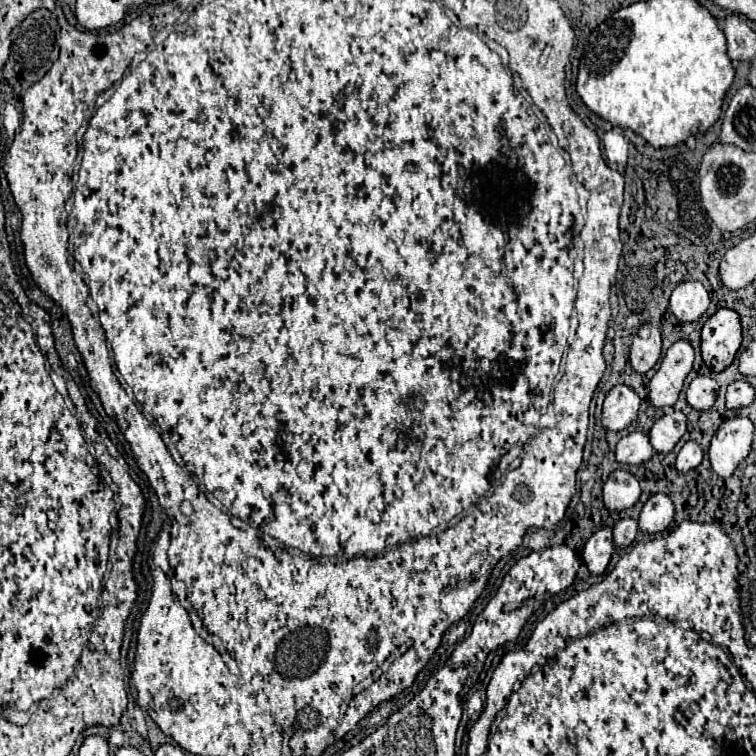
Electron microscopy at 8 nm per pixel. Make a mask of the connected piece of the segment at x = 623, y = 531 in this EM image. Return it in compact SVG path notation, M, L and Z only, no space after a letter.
M633 518L619 520L613 526L613 544L619 548L627 548L637 536L637 522Z

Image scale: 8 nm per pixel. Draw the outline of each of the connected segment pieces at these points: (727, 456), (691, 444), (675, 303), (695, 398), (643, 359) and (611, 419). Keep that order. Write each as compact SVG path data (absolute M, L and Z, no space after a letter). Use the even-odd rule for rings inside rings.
M743 416L727 418L709 446L711 468L717 476L729 478L741 460L747 458L753 442L753 422Z
M689 440L685 442L685 446L679 450L677 454L677 460L675 460L675 468L679 474L687 474L691 472L693 468L697 468L703 460L703 450L701 446L695 442L695 440Z
M683 282L671 294L671 312L681 322L697 322L709 308L709 294L701 282Z
M697 376L687 386L687 402L693 410L709 410L717 398L717 382L711 376Z
M643 324L633 336L629 362L635 372L649 372L661 358L661 332L655 324Z
M613 386L603 402L605 430L625 430L637 418L639 402L639 396L629 386Z

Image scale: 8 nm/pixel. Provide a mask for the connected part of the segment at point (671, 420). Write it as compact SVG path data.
M673 410L673 412L661 416L649 432L651 448L655 452L663 452L663 454L671 452L675 448L675 444L681 440L681 436L685 434L685 430L687 430L687 418L683 412Z

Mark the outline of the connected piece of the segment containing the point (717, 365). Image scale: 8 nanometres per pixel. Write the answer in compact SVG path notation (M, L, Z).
M729 308L717 310L701 330L701 356L711 372L723 372L741 346L739 314Z

